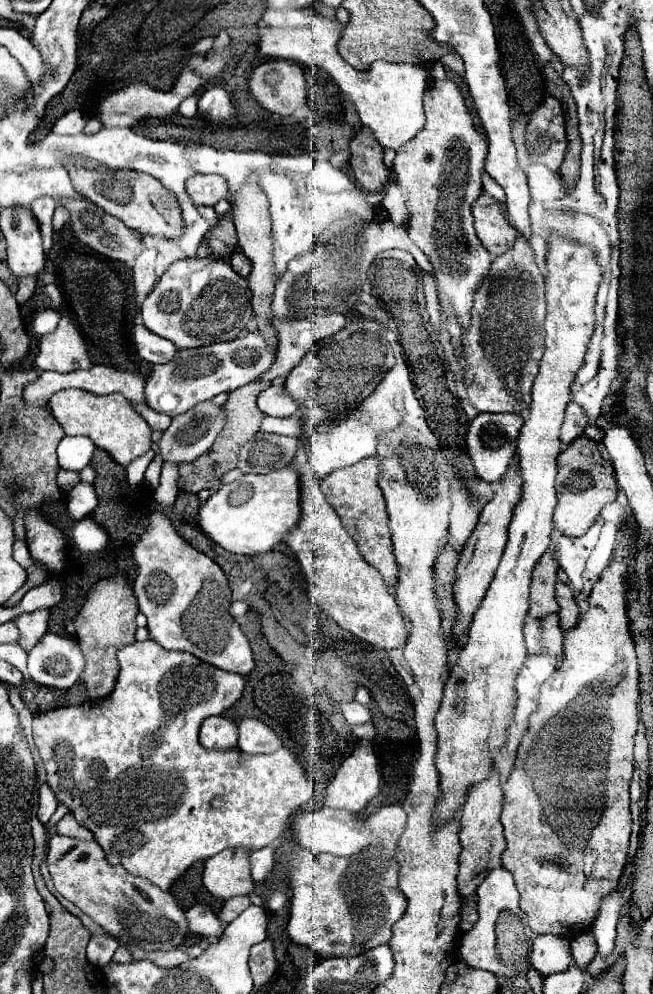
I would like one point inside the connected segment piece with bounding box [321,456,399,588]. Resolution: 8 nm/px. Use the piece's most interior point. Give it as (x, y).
(353, 491)

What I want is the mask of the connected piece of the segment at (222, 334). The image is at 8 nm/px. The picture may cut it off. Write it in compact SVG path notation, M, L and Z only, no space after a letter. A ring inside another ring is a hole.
M183 258L169 266L169 270L159 278L153 292L143 300L141 304L141 316L145 320L145 326L153 330L157 336L167 338L175 344L177 350L181 348L197 348L207 346L213 342L223 342L237 338L241 330L247 326L247 322L253 318L251 310L251 290L243 276L239 276L231 264L223 258Z

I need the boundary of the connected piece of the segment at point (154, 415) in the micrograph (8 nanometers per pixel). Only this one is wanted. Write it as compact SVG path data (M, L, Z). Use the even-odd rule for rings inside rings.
M133 404L133 408L149 422L149 426L151 426L153 430L165 430L165 428L171 424L171 418L169 418L169 416L151 410L147 404Z

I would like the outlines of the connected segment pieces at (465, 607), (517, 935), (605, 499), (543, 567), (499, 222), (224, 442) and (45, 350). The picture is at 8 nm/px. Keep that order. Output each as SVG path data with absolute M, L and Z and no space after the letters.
M511 466L505 476L503 476L503 486L497 490L495 498L491 502L485 504L485 508L481 510L479 522L471 534L471 538L467 540L463 552L459 554L459 564L457 564L457 572L455 572L455 582L453 582L453 598L457 604L457 622L453 626L453 638L461 638L461 634L465 634L471 626L473 614L477 612L477 608L481 606L481 600L485 598L485 592L493 580L493 574L499 566L503 548L507 544L507 528L509 528L509 520L511 520L511 512L513 506L519 500L519 490L521 490L521 478L515 472L515 466Z
M495 868L477 888L477 912L479 920L459 940L458 955L465 958L471 968L483 968L497 978L511 978L523 968L529 968L529 952L533 932L527 928L527 916L519 908L519 892L513 876L505 868Z
M579 436L557 456L557 508L553 516L553 526L565 536L581 536L597 518L601 508L615 500L617 484L613 468L601 458L597 442Z
M547 552L535 566L533 570L533 580L531 580L531 608L529 616L535 620L541 620L549 614L555 614L559 610L555 602L555 582L557 582L557 562Z
M483 190L471 208L475 216L475 230L481 244L495 256L507 252L515 244L517 232L507 222L501 204Z
M251 382L251 384L247 384L247 386L229 394L229 398L225 402L227 424L225 424L223 432L219 432L219 440L215 440L215 444L211 446L211 452L207 452L207 456L199 456L199 460L193 460L193 462L187 462L187 464L179 466L179 488L181 490L193 492L193 494L197 494L203 488L217 490L219 484L221 484L221 478L229 470L237 468L237 458L239 458L241 448L259 432L263 416L265 416L255 404L255 398L261 390L263 390L263 386L259 382Z
M61 316L61 322L53 334L39 338L39 354L35 358L37 368L71 372L77 368L91 367L91 360L79 330L71 324L69 316Z

